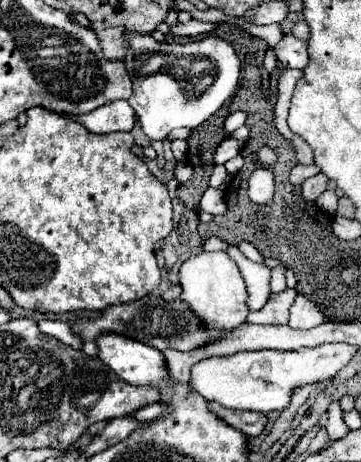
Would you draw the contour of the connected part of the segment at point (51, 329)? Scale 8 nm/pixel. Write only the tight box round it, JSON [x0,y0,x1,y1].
[38,320,84,350]

